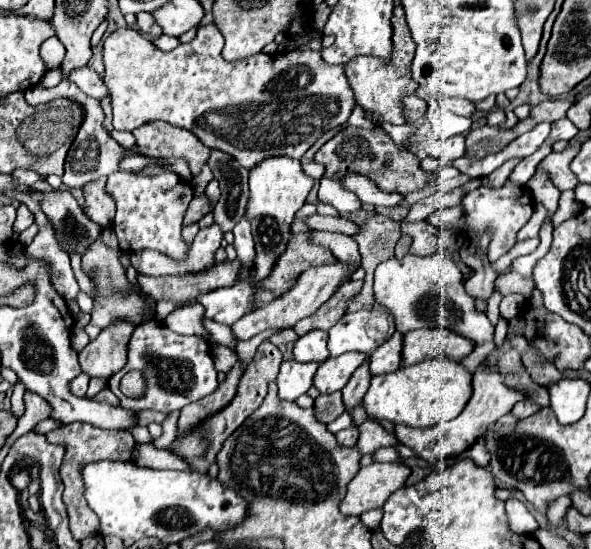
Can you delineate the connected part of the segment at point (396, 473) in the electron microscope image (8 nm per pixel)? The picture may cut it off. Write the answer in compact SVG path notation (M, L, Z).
M373 462L357 472L349 482L349 490L341 502L341 512L361 516L373 508L381 508L385 500L405 484L411 470L401 462Z

